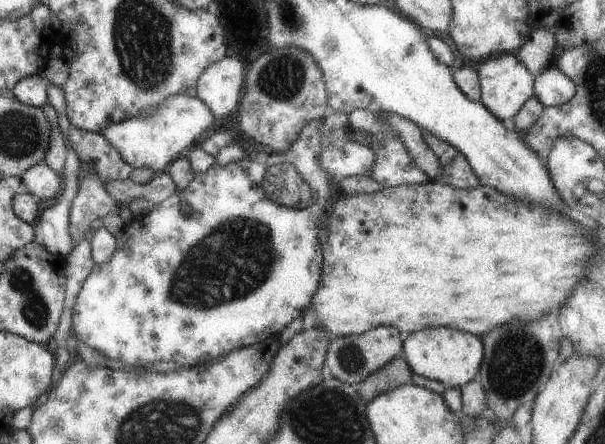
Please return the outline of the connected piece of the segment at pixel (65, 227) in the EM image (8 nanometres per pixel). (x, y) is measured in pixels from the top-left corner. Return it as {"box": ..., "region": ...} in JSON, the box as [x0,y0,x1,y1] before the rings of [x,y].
{"box":[34,115,80,257],"region":[[[57,115],[58,119],[58,129],[64,137],[64,143],[66,143],[66,160],[64,169],[61,171],[62,177],[62,189],[61,193],[57,197],[57,202],[48,207],[44,213],[40,213],[38,221],[34,223],[34,242],[38,245],[42,245],[46,251],[50,254],[56,254],[62,257],[68,256],[73,249],[76,247],[74,241],[72,241],[72,235],[70,235],[70,209],[74,197],[76,197],[79,189],[79,179],[76,177],[76,171],[80,169],[80,157],[76,157],[76,151],[70,147],[70,139],[68,139],[68,129],[70,129],[70,121],[68,120],[67,115]]]}

